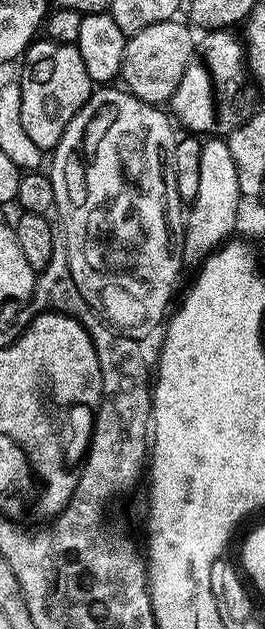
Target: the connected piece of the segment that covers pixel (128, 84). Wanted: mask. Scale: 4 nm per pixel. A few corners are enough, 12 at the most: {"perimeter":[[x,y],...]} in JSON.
{"perimeter":[[174,18],[125,41],[119,80],[145,104],[172,96],[195,36]]}

